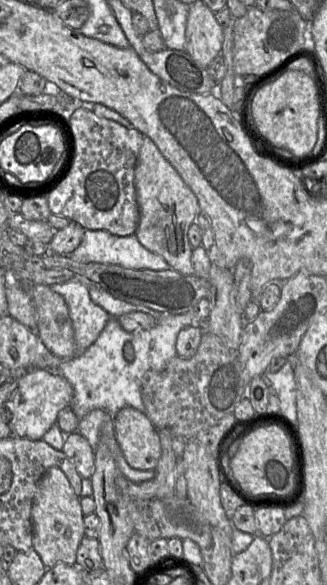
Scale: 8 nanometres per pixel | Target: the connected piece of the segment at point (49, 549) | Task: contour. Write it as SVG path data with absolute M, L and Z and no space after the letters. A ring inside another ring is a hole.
M51 467L41 478L32 506L33 549L47 569L57 564L76 565L76 554L84 533L84 515L80 498L74 493L65 473Z

